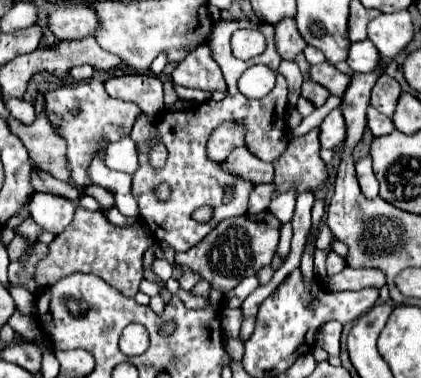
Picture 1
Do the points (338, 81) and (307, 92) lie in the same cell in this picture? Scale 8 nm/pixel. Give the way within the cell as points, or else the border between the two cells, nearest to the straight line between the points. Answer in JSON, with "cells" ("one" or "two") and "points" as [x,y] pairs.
{"cells":"two","points":[[310,79],[324,86],[324,88],[328,90],[329,94]]}

